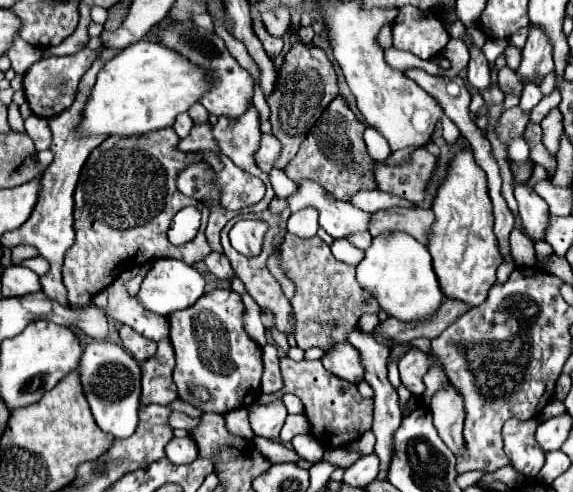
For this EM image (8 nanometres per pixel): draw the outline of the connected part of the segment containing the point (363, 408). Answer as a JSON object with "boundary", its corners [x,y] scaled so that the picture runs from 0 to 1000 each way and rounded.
{"boundary":[[[503,726],[489,730],[496,791],[475,803],[454,803],[454,819],[464,823],[496,799],[510,799],[524,807],[531,819],[531,843],[541,856],[541,884],[565,909],[565,913],[590,913],[604,909],[614,896],[625,896],[632,880],[649,868],[649,811],[639,811],[625,799],[621,783],[611,774],[597,774],[583,758],[569,754],[558,734],[510,734]]]}

